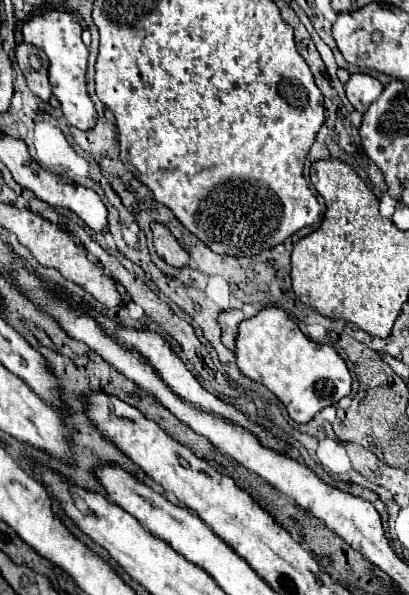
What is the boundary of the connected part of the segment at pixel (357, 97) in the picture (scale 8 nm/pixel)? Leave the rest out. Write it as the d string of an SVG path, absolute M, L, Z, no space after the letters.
M353 73L351 79L345 85L349 103L359 111L365 113L367 107L381 95L383 85L379 79L367 75L367 73Z

